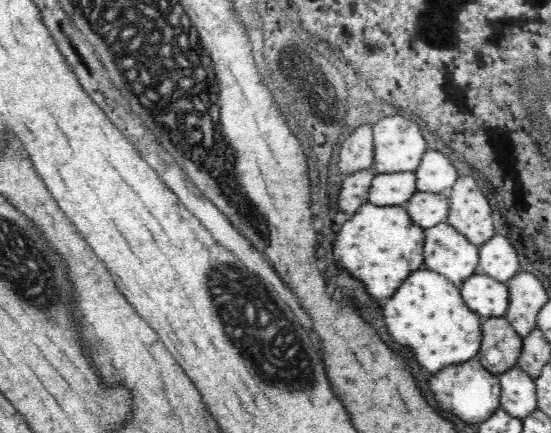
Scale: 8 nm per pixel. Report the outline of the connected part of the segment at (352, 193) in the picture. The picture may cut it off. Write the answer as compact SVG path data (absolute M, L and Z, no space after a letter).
M372 169L360 170L344 179L340 190L340 208L346 210L346 214L355 216L358 208L369 203L370 186L375 175Z

